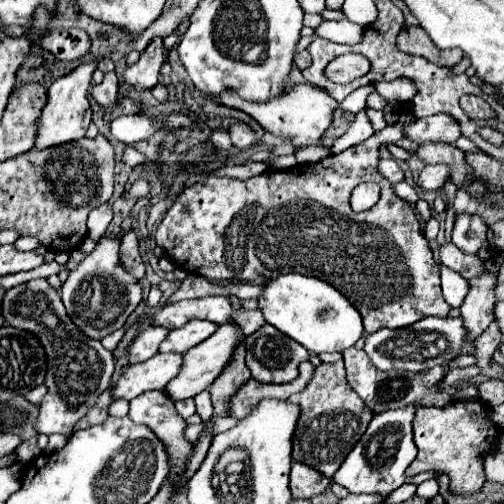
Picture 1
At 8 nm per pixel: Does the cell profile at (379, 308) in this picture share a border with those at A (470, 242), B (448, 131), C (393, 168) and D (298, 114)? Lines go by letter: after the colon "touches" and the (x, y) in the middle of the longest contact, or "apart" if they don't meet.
A: apart
B: touches (406, 126)
C: touches (382, 174)
D: touches (315, 163)

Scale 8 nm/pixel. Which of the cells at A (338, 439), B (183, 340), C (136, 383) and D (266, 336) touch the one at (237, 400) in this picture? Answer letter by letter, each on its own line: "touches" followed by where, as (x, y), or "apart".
A: touches (304, 385)
B: apart
C: apart
D: touches (280, 383)

